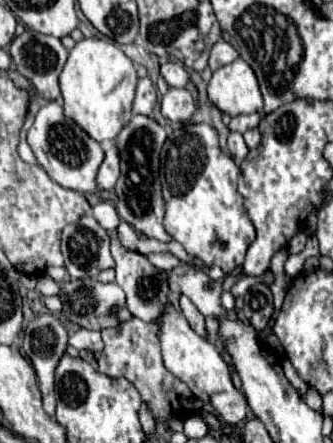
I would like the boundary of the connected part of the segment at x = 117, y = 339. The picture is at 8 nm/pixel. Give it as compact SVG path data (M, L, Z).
M132 318L128 322L122 322L118 328L102 330L102 340L104 340L104 350L98 358L98 366L100 366L98 370L112 378L118 378L118 376L128 378L142 394L142 400L146 402L154 420L164 422L168 418L182 418L186 414L190 416L190 414L198 414L202 410L204 402L200 398L196 398L182 380L172 376L164 368L164 362L160 356L158 326Z

